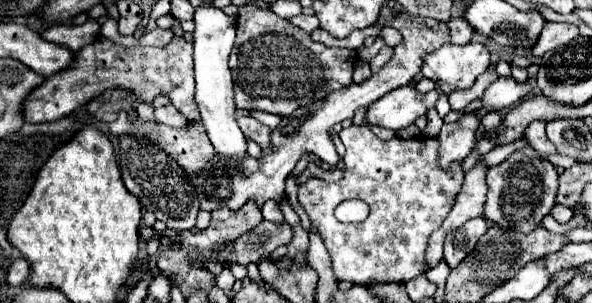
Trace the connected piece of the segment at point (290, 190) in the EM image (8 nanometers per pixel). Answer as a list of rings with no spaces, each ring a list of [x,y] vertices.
[[[289,176],[285,181],[285,193],[288,197],[290,204],[293,207],[293,210],[295,210],[295,212],[298,214],[301,220],[301,218],[309,218],[309,217],[298,201],[297,198],[298,190],[299,185],[297,184],[297,177]]]

